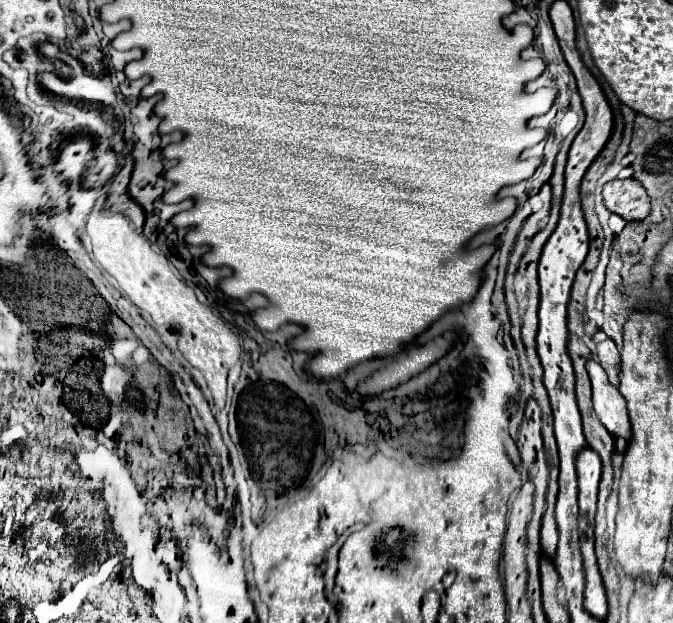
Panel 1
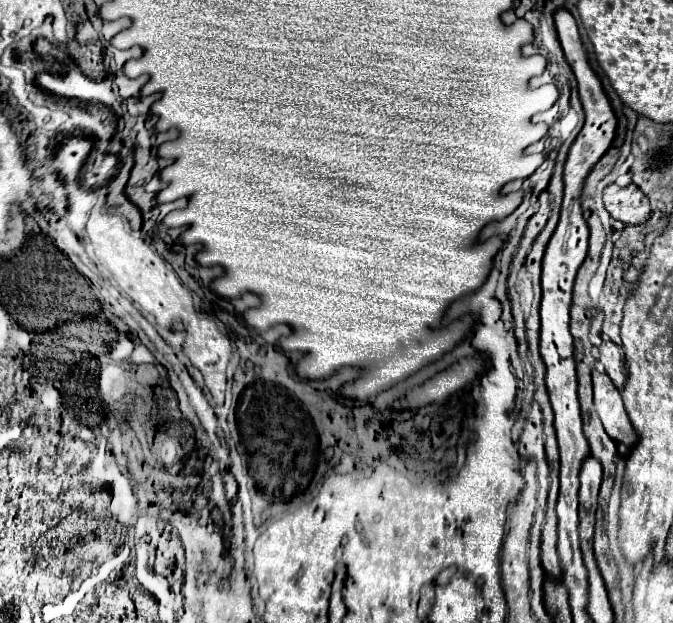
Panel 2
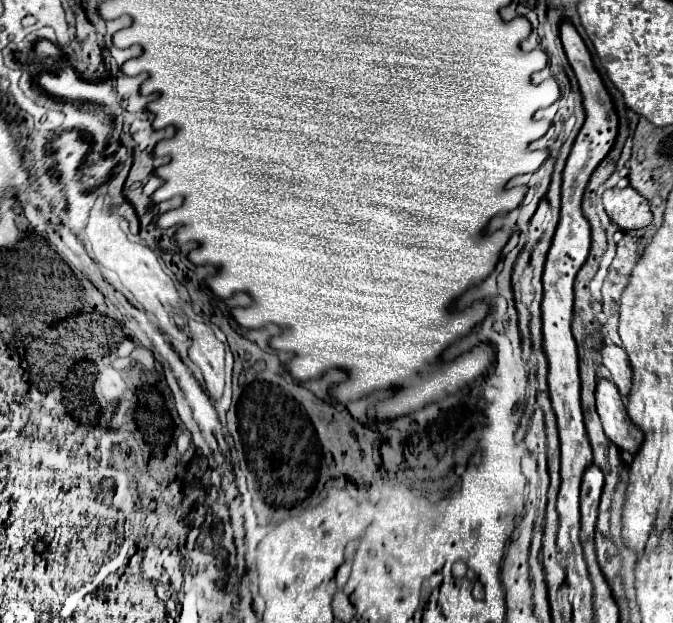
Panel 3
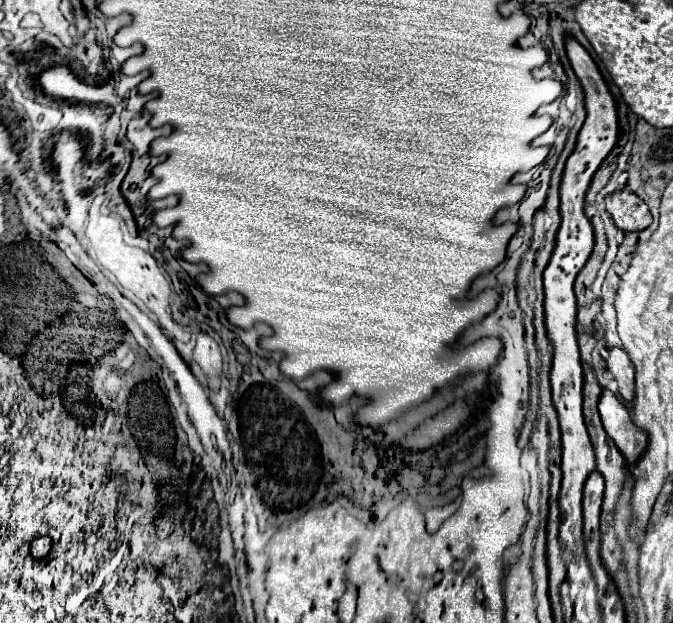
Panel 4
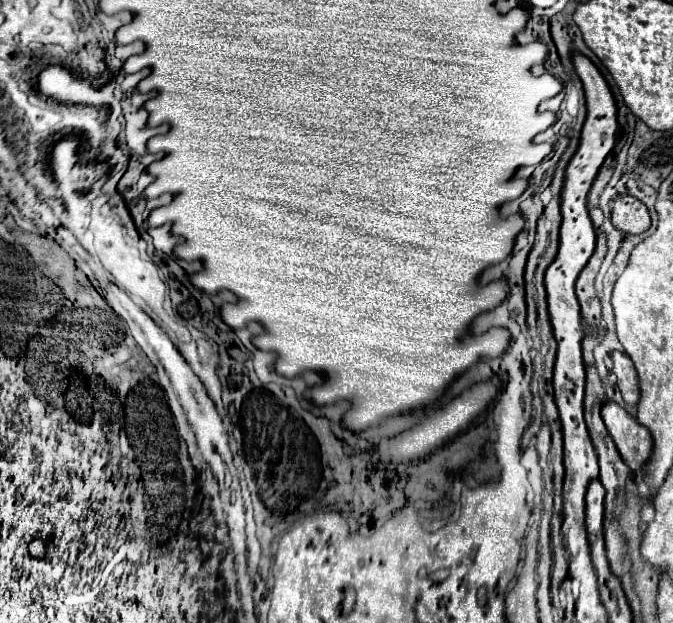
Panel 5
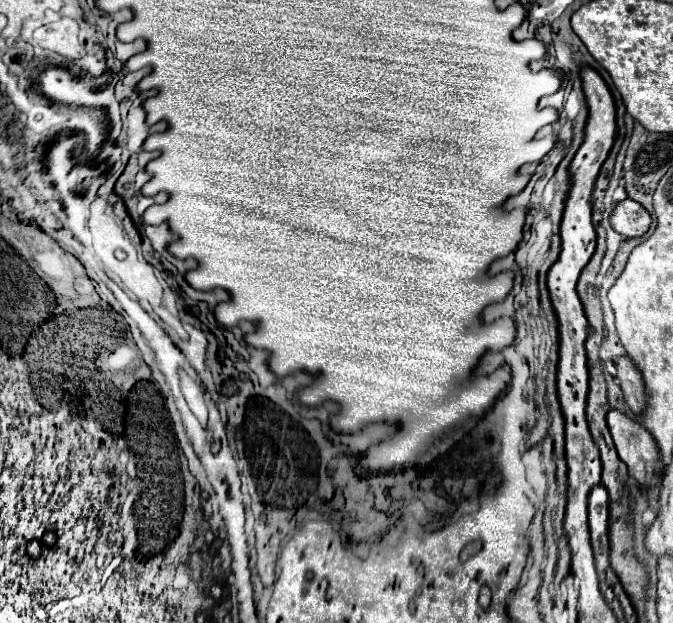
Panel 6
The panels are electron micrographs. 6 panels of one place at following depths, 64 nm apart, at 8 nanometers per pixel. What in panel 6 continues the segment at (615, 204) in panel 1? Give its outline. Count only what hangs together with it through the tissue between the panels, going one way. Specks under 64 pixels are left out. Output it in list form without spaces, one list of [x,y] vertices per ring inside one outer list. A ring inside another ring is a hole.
[[[626,198],[616,204],[614,212],[610,214],[610,224],[612,228],[626,236],[626,238],[638,238],[644,236],[650,228],[650,214],[634,200]]]

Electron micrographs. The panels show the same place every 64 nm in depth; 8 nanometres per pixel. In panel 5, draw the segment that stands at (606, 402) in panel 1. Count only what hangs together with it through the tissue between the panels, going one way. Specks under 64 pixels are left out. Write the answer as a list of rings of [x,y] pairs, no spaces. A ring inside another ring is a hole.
[[[608,402],[602,410],[604,424],[628,468],[636,474],[652,456],[652,436],[616,402]]]

